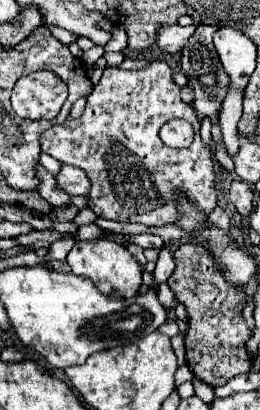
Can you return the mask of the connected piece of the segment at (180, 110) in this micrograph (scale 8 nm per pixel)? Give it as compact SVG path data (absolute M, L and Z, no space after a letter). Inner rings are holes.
M153 61L143 69L127 71L119 67L105 69L101 81L93 87L91 95L87 97L87 105L79 119L67 119L61 125L49 127L41 135L41 151L55 157L59 163L79 167L91 179L89 191L89 209L103 219L113 221L135 221L143 225L163 227L177 219L175 201L171 189L181 187L187 191L189 199L197 203L205 213L217 205L217 189L215 189L215 169L211 159L211 149L203 143L199 135L199 117L197 111L179 97L179 87L173 81L171 69L165 61ZM169 119L187 119L195 129L195 139L185 149L167 147L159 139L159 129Z

